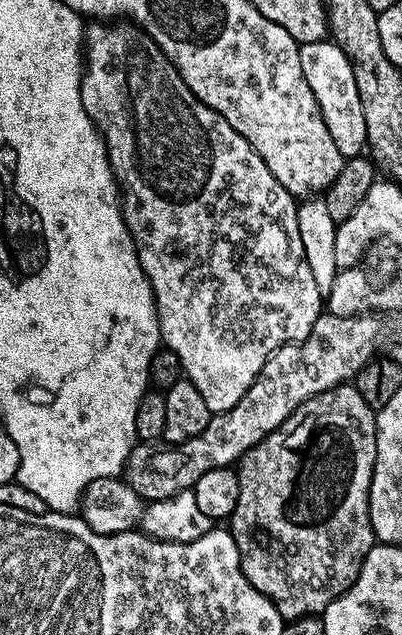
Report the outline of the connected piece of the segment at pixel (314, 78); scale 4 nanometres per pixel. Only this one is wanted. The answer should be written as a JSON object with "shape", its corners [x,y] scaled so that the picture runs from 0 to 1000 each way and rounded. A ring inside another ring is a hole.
{"shape":[[[808,63],[749,72],[746,87],[751,88],[751,120],[761,120],[761,132],[771,132],[771,145],[781,145],[781,157],[791,164],[811,202],[821,202],[821,214],[831,217],[833,231],[841,233],[841,239],[851,239],[861,252],[898,247],[915,228],[910,191],[900,180],[900,165],[881,118],[873,113],[871,94],[856,85],[856,77],[833,65]]]}

